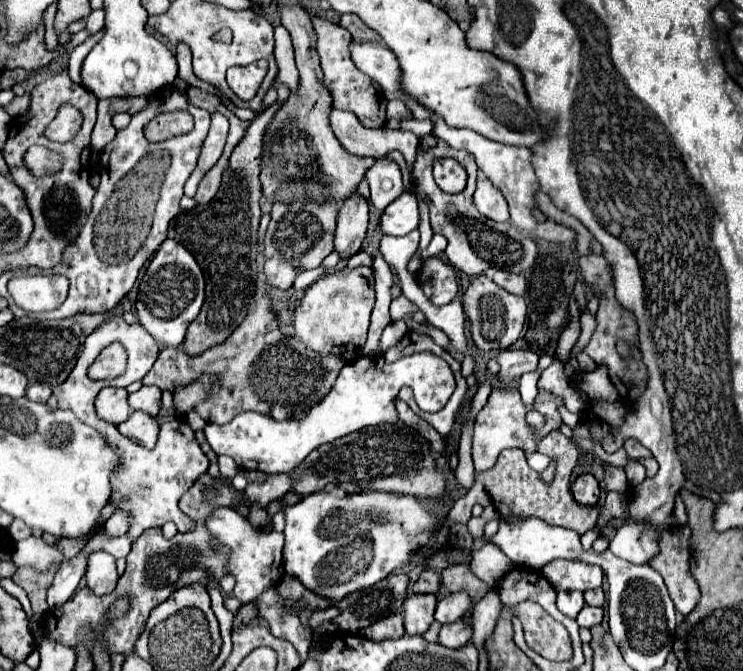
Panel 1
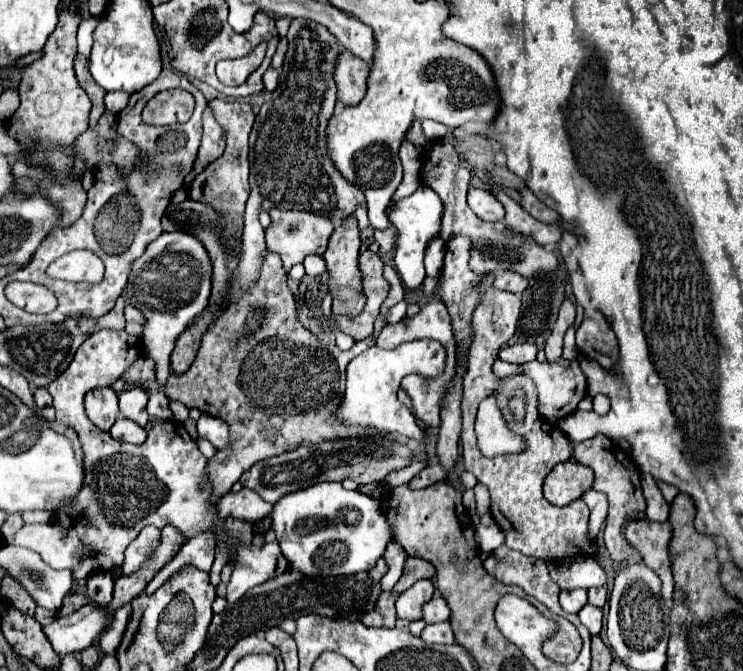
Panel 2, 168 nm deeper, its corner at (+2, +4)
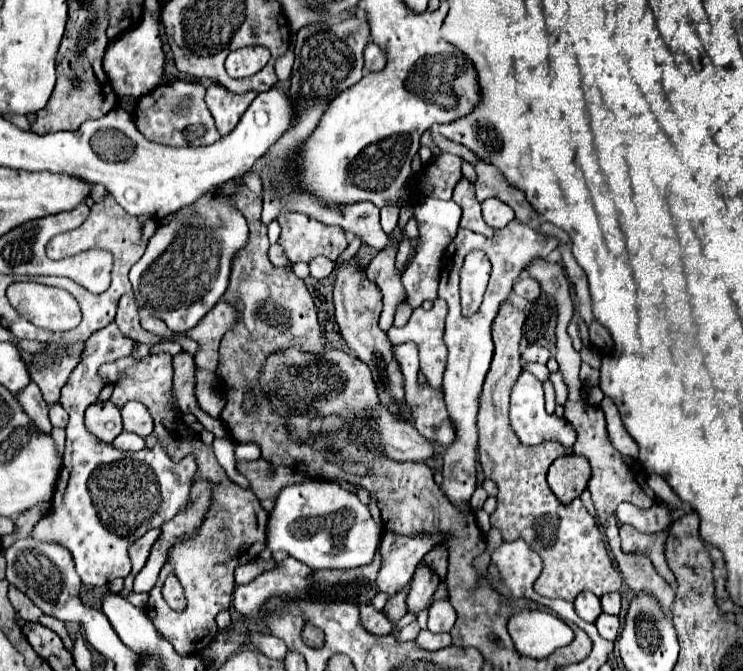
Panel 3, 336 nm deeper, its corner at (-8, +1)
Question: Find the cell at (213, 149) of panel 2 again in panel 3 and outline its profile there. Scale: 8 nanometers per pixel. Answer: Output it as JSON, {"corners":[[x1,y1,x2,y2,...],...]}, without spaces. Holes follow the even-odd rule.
{"corners":[[211,84,207,88,205,102,209,106,211,116,215,118,215,126,221,136,227,136,239,124,241,116,245,114,245,110,249,108,255,96,257,96,255,92,233,94,219,84]]}

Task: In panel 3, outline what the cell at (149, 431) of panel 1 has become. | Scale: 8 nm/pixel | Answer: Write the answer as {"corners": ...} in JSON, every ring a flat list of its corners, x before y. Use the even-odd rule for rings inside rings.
{"corners":[[121,432,115,440,113,440,115,448,121,450,143,450,145,448,145,438,133,432]]}

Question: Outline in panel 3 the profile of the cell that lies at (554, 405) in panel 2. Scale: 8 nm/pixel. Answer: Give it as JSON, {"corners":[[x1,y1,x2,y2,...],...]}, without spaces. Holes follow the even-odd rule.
{"corners":[[551,372,549,380,555,380,555,400,557,400,557,404,565,406,565,402,567,402,567,384,563,382,561,372]]}

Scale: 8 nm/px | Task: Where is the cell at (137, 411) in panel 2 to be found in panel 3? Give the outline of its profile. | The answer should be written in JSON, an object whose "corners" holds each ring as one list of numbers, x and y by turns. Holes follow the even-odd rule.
{"corners":[[127,402,121,408,123,430,131,430,139,436,149,436,153,432,153,418,141,402]]}

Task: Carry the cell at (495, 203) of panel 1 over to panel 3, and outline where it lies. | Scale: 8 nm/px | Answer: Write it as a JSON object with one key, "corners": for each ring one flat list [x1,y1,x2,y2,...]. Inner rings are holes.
{"corners":[[487,198,481,206,483,206,483,220,491,228,497,228,499,230,499,228,507,226,515,218,513,210,505,202,501,202,497,198]]}

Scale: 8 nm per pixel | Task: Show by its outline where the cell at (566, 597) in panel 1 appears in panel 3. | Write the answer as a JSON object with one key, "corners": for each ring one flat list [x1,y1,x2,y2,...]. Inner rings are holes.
{"corners":[[591,592,579,594,573,604,575,604,577,614,579,614,583,620,587,620,587,622,595,622,597,616,601,614,601,602,599,602,599,598,597,598,595,594,591,594]]}

